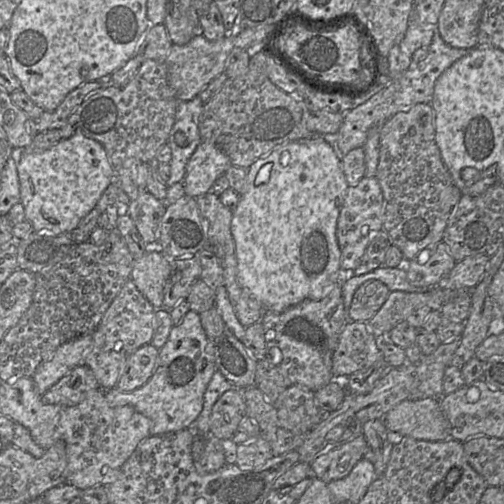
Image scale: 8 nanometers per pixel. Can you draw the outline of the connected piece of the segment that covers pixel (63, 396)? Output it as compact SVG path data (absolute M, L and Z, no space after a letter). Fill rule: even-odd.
M81 365L70 370L51 386L42 395L42 400L46 404L73 406L98 389L100 386L91 369Z

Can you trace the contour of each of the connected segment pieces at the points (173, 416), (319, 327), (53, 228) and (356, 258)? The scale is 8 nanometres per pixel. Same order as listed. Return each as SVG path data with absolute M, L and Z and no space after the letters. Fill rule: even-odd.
M189 310L182 322L173 326L165 345L159 350L154 372L148 382L133 392L121 392L116 387L106 391L106 399L111 406L132 406L136 411L146 416L150 422L150 435L175 433L192 428L203 408L205 390L216 371L213 348L202 327L200 315Z
M337 282L323 299L306 299L277 313L265 310L261 322L264 328L268 359L279 368L291 384L304 385L316 391L334 378L332 357L348 317L342 298L343 282Z
M81 131L44 151L26 151L13 148L11 157L17 163L20 184L20 202L33 231L41 236L58 236L75 230L80 221L96 206L106 188L115 180L115 170L110 164L105 148L96 140L86 137Z
M363 177L355 186L349 186L340 211L336 237L341 250L340 267L353 271L361 264L367 246L375 235L383 229L384 197L376 177Z

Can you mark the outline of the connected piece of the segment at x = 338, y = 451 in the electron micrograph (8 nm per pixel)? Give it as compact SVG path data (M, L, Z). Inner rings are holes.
M363 434L319 454L310 463L316 477L330 483L346 477L369 447Z

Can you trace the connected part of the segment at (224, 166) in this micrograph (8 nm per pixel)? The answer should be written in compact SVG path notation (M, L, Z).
M201 141L186 164L185 176L182 181L185 194L197 199L208 193L216 179L223 175L231 165L227 155L211 142Z

